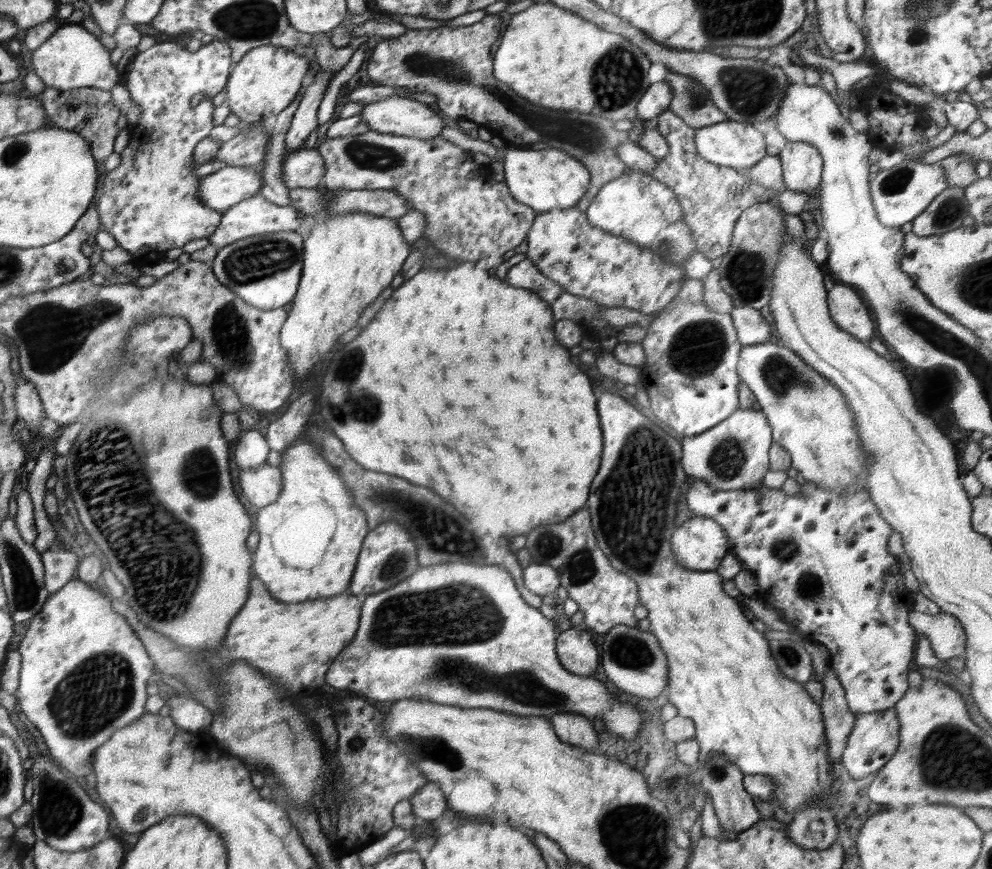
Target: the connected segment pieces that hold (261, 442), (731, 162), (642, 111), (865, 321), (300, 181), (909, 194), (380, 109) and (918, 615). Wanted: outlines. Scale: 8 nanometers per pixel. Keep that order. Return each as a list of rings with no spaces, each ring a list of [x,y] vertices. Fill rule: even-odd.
[[[257,429],[245,430],[233,442],[232,462],[236,469],[252,470],[268,463],[270,452],[266,438]]]
[[[726,119],[718,124],[698,128],[695,134],[698,154],[708,162],[735,169],[746,169],[754,166],[766,156],[766,142],[762,134],[752,128],[749,123]]]
[[[665,80],[659,81],[646,89],[632,113],[638,120],[650,120],[668,110],[671,102],[672,87]]]
[[[836,282],[828,291],[827,304],[832,321],[848,335],[861,342],[868,342],[874,336],[874,322],[856,290]]]
[[[315,148],[290,151],[283,161],[283,180],[289,189],[317,188],[324,173],[324,159]]]
[[[915,159],[900,162],[892,168],[882,169],[870,181],[870,196],[880,224],[886,227],[901,227],[911,223],[923,210],[945,191],[947,183],[943,168],[939,163],[923,164]]]
[[[389,96],[378,102],[365,104],[364,110],[358,114],[362,122],[368,125],[370,130],[382,133],[392,133],[395,135],[406,135],[415,139],[428,140],[441,134],[441,130],[446,127],[442,121],[442,114],[433,106],[408,97]]]
[[[911,610],[908,624],[917,632],[928,637],[934,656],[940,660],[964,657],[966,633],[960,621],[950,614],[940,611],[937,615]]]

